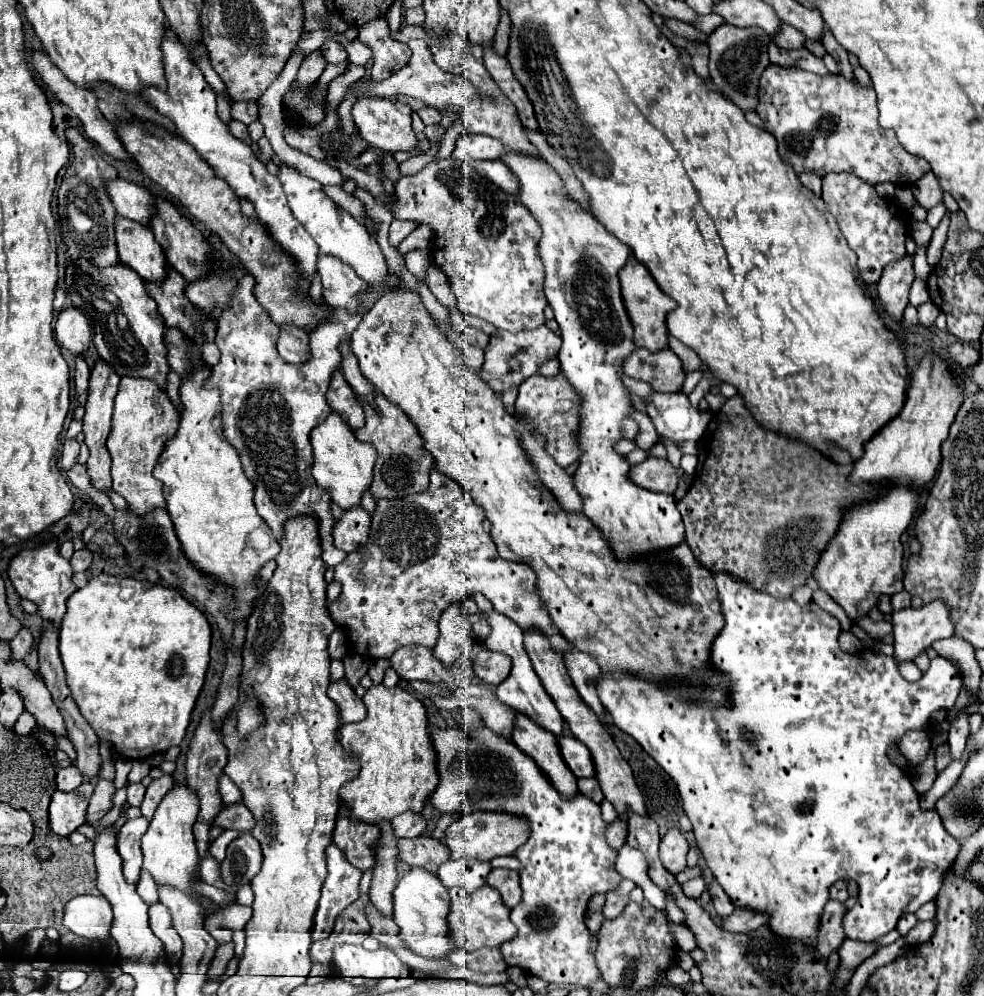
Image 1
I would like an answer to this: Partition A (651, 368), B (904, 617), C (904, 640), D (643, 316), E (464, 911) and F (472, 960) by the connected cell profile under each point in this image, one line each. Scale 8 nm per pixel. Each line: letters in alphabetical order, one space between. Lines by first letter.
A
B C
D
E
F

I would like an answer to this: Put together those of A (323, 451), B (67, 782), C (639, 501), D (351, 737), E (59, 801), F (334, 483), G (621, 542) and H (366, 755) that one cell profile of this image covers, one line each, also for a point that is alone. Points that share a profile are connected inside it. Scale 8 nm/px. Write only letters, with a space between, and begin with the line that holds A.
A F
B
C G
D H
E

